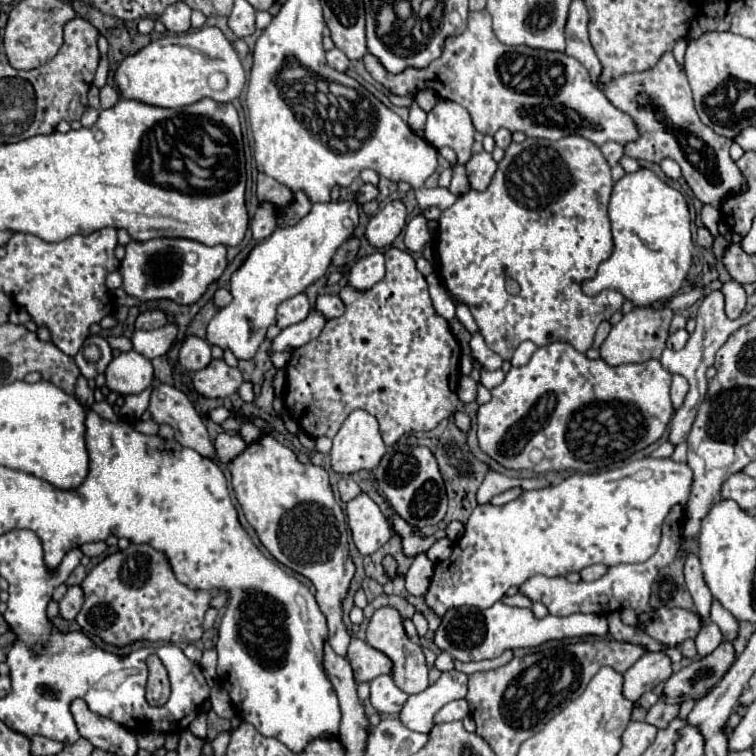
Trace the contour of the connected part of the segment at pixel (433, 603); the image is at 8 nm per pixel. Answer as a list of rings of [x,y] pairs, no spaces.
[[[642,458],[624,464],[622,468],[584,474],[574,472],[566,480],[554,486],[526,490],[516,500],[504,506],[482,504],[476,506],[466,522],[462,538],[454,544],[448,560],[442,560],[434,568],[434,576],[424,594],[426,606],[442,618],[446,610],[458,606],[486,606],[506,596],[510,586],[520,586],[536,574],[544,576],[566,576],[580,572],[592,564],[616,566],[622,562],[646,562],[660,544],[662,522],[670,508],[680,504],[686,508],[692,492],[692,470],[688,464],[674,462],[672,458]]]

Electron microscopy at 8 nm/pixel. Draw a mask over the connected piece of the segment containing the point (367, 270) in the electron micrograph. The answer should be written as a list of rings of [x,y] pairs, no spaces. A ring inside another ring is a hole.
[[[374,252],[366,258],[356,260],[356,264],[350,270],[348,286],[356,288],[360,292],[366,292],[382,278],[384,278],[384,256],[382,256],[382,252]]]

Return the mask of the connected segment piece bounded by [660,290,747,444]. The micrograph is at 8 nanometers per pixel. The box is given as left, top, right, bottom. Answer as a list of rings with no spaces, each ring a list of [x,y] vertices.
[[[714,290],[714,292],[710,292],[710,294],[702,300],[702,304],[700,304],[700,308],[698,308],[698,314],[696,314],[696,330],[690,334],[688,344],[686,344],[682,350],[678,350],[678,352],[668,350],[668,348],[662,352],[662,356],[660,356],[662,366],[664,366],[668,372],[672,372],[672,374],[682,374],[682,376],[690,382],[690,392],[688,392],[688,396],[686,396],[682,408],[676,410],[674,418],[672,418],[672,424],[670,424],[670,442],[672,442],[672,444],[680,444],[680,442],[686,440],[686,434],[690,432],[690,428],[692,428],[692,424],[694,424],[696,412],[698,412],[698,408],[700,408],[700,404],[704,402],[706,392],[708,392],[706,370],[714,364],[714,356],[716,356],[716,352],[724,346],[724,342],[728,340],[728,336],[730,336],[732,332],[736,332],[740,326],[747,324],[747,313],[742,314],[739,318],[742,322],[734,322],[734,320],[730,320],[730,318],[726,316],[726,312],[724,312],[724,294],[722,294],[720,290]]]

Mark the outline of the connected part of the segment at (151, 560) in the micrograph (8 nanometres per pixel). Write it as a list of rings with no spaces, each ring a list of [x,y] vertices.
[[[130,544],[126,550],[110,554],[90,570],[80,588],[84,590],[84,606],[76,616],[80,630],[112,646],[132,642],[192,644],[202,638],[202,620],[212,598],[212,592],[196,592],[180,584],[166,556],[148,544]]]

